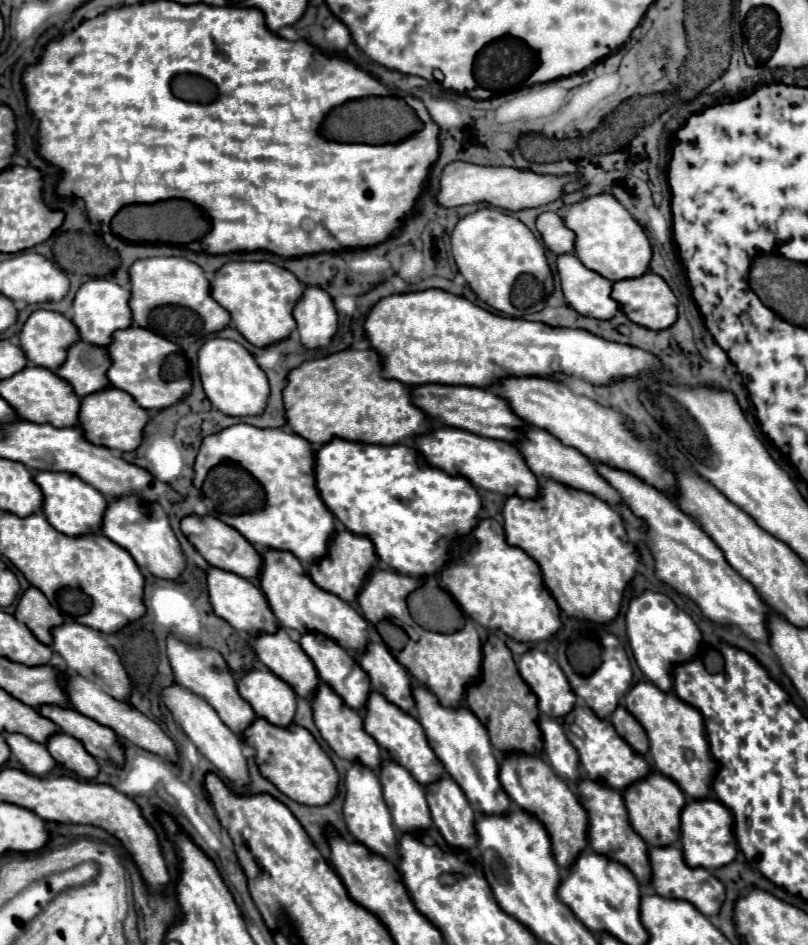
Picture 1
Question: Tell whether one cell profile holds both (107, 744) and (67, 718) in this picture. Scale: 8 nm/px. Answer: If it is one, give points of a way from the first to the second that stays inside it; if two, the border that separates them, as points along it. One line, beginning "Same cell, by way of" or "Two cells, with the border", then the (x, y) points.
Same cell, by way of (86, 730)

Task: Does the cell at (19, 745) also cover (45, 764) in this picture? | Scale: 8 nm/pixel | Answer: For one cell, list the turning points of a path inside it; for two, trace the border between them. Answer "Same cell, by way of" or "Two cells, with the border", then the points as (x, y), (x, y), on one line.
Same cell, by way of (37, 750)

